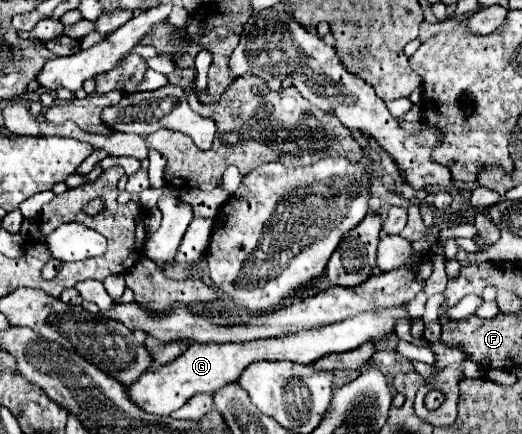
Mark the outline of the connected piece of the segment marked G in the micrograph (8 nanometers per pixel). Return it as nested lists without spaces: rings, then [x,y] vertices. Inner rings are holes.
[[[406,303],[400,307],[384,309],[384,311],[364,311],[340,323],[324,325],[320,329],[298,331],[288,337],[254,339],[254,341],[244,341],[244,343],[190,343],[188,349],[180,357],[176,357],[172,363],[166,363],[164,367],[158,367],[156,371],[146,371],[144,375],[140,375],[140,379],[130,385],[130,395],[140,407],[144,407],[144,411],[152,415],[170,415],[196,393],[216,393],[220,387],[236,383],[236,379],[240,377],[240,371],[244,371],[248,363],[254,363],[260,359],[264,361],[288,359],[288,361],[312,365],[324,355],[346,353],[346,351],[358,349],[366,341],[386,339],[394,331],[394,325],[400,319],[412,321]]]

